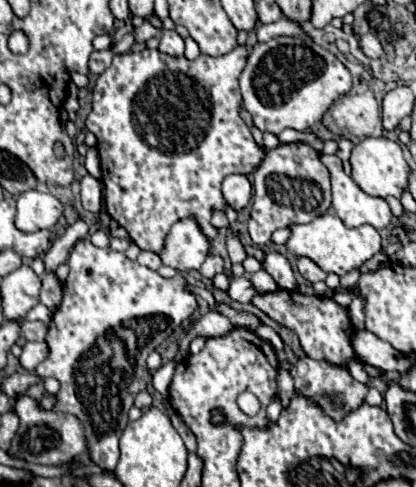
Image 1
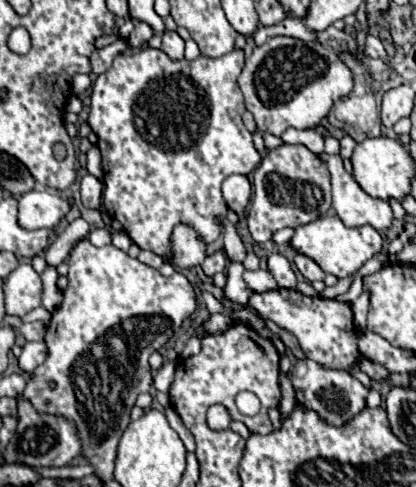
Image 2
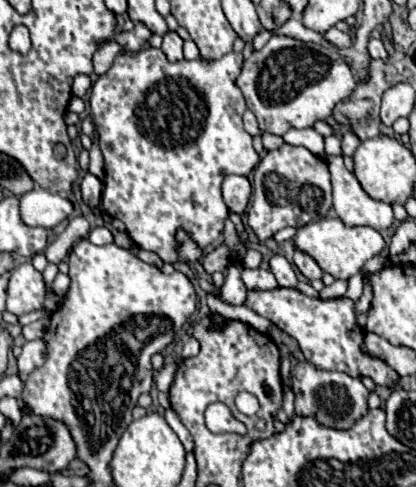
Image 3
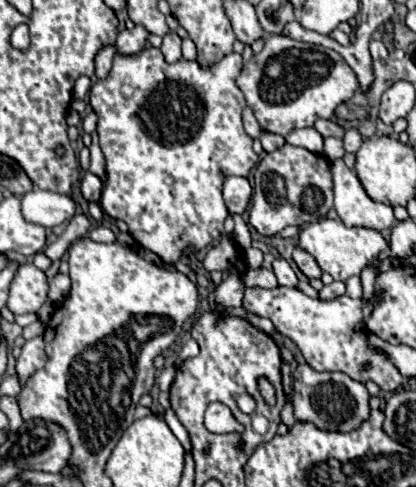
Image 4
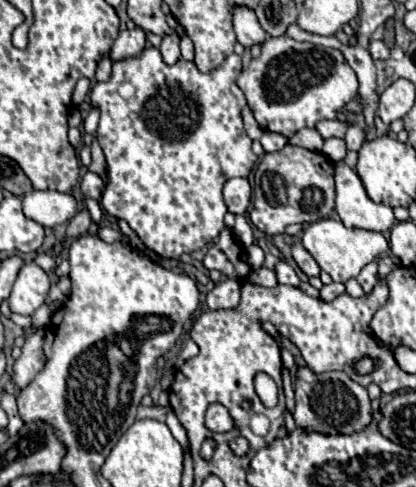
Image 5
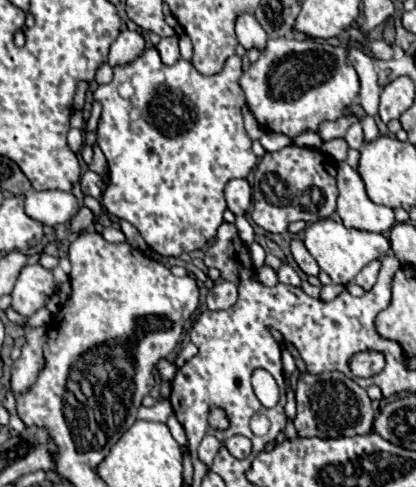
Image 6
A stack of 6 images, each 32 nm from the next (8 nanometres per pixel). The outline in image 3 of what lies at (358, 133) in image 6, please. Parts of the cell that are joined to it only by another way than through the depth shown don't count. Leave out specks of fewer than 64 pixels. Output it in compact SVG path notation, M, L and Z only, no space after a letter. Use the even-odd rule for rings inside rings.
M346 132L342 136L342 150L344 150L346 156L352 156L358 146L360 146L360 138L354 132Z

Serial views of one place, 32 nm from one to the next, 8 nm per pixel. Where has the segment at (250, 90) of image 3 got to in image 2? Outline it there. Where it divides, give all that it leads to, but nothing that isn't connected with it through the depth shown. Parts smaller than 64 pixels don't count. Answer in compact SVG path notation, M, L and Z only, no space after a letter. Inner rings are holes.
M274 36L264 46L254 48L238 76L238 86L244 94L246 108L254 114L258 130L282 136L288 128L304 130L322 122L334 102L352 92L354 78L336 50L318 42Z

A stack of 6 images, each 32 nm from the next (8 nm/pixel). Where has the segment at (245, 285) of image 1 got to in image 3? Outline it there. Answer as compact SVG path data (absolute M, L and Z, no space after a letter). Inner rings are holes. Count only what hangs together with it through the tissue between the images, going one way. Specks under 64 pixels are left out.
M232 264L228 270L226 270L226 280L224 284L220 286L220 292L218 292L218 300L226 302L226 304L232 304L232 306L240 306L244 304L246 300L246 286L240 278L240 270L238 270L238 264Z

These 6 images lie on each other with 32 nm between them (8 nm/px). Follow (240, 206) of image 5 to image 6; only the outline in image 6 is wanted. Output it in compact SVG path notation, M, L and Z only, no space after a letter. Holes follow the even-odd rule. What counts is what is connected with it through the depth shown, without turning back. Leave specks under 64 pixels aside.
M230 180L226 184L226 202L228 202L228 208L236 214L236 216L242 216L250 210L250 204L252 204L252 190L250 190L250 184L248 180Z

